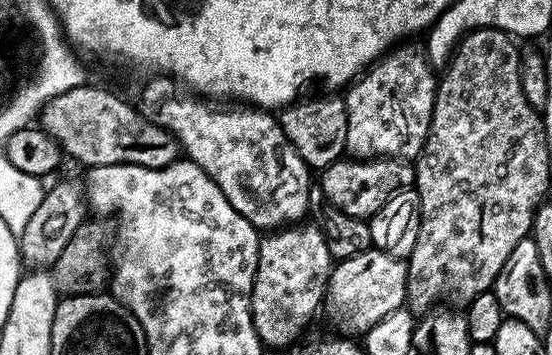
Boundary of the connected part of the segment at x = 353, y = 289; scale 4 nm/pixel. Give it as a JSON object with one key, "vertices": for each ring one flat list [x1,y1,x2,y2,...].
{"vertices":[[373,249,356,253,356,257,339,259,333,264,328,288,328,307,330,315,343,327,343,332,359,331,365,333,376,321,388,317,406,301,407,260,397,259,383,251]]}

